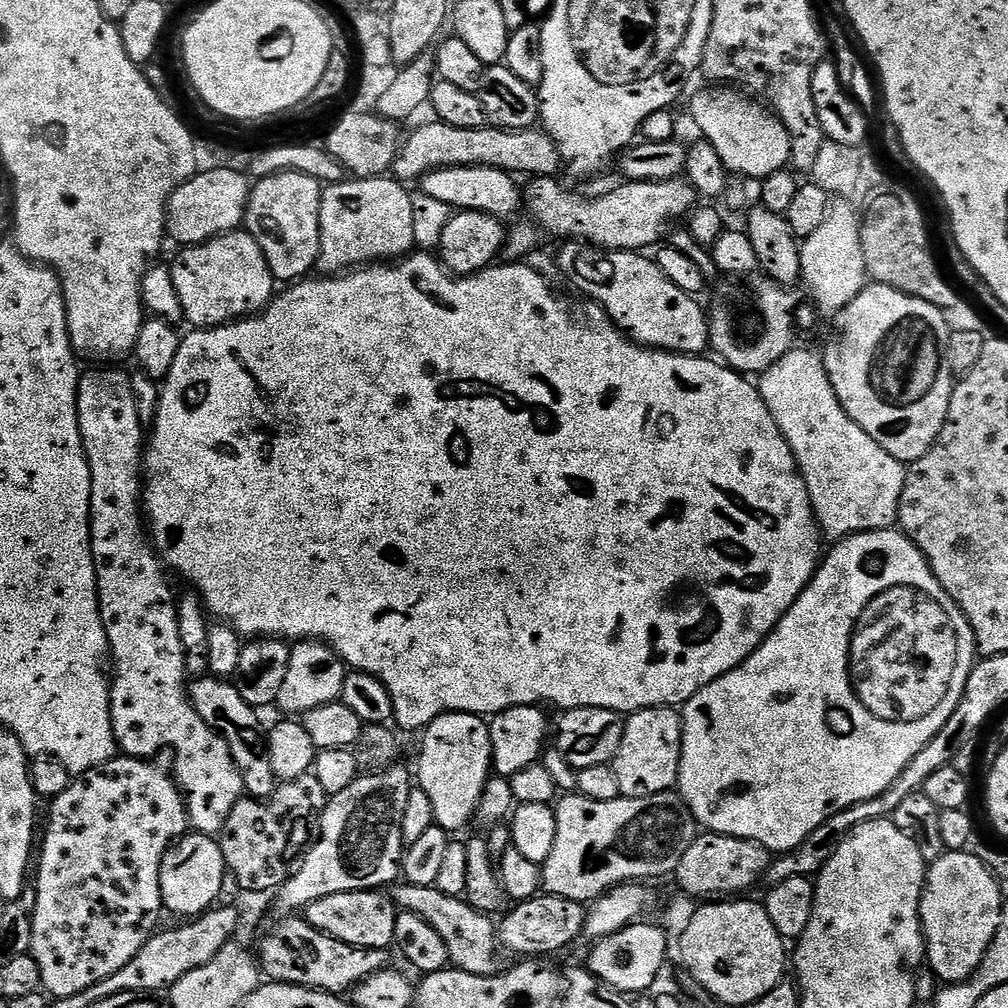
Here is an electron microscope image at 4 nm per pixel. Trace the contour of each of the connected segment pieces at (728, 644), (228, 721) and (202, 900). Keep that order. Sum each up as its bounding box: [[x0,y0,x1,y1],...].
[[142,250,822,730],[190,674,278,798],[160,831,225,918]]

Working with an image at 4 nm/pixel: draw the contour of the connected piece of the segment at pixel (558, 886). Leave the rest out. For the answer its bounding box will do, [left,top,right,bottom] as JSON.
[542,790,698,905]

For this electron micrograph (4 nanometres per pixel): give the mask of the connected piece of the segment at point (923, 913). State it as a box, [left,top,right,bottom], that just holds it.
[920,851,1001,984]

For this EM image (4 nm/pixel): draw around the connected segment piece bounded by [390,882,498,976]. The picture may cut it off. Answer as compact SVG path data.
M400 882L391 889L390 895L395 900L397 909L426 918L426 922L430 922L430 926L434 926L434 930L442 934L442 939L450 950L451 967L479 976L490 976L497 971L498 928L491 915L472 908L461 897L442 894L442 890L434 886L414 886Z

